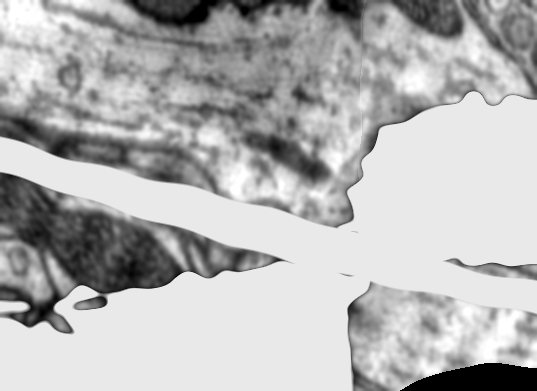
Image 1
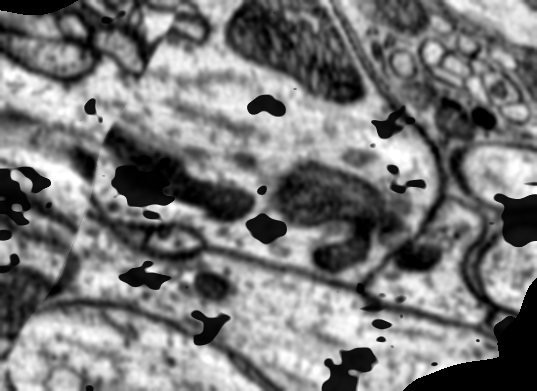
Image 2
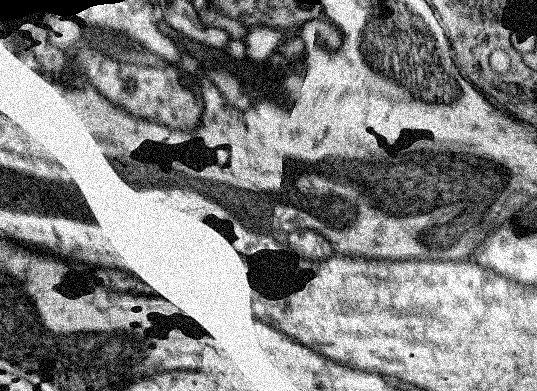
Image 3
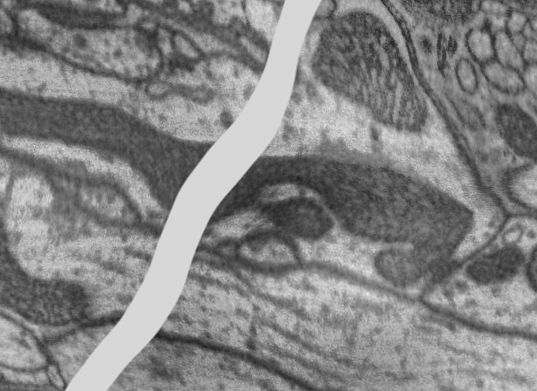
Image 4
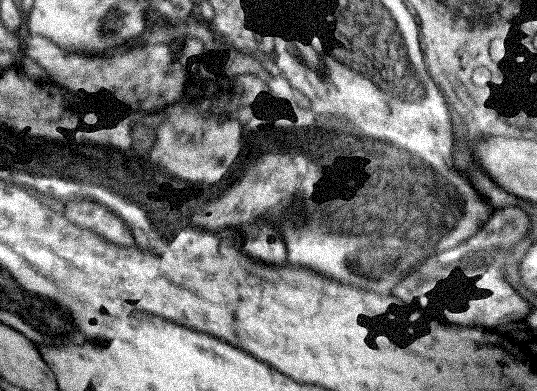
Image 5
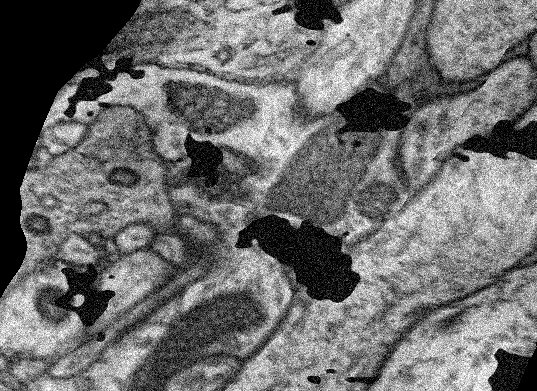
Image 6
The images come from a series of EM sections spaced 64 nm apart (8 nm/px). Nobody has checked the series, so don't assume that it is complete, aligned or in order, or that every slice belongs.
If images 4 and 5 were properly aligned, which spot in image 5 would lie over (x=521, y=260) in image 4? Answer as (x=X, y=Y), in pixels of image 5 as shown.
(x=512, y=254)

